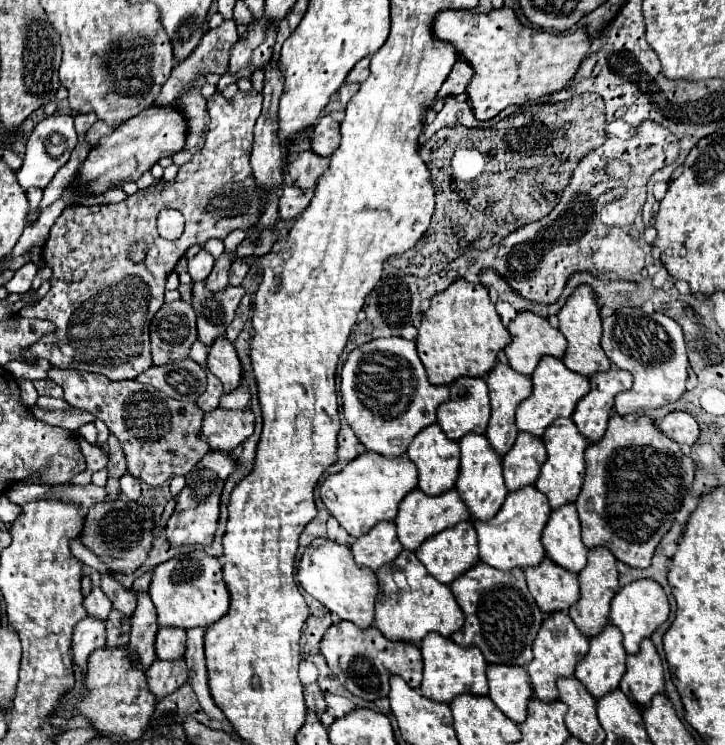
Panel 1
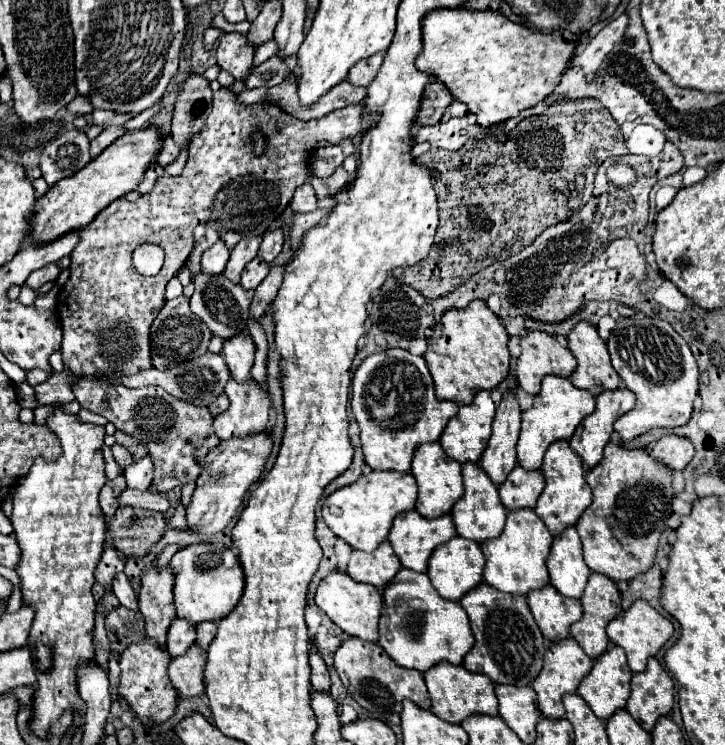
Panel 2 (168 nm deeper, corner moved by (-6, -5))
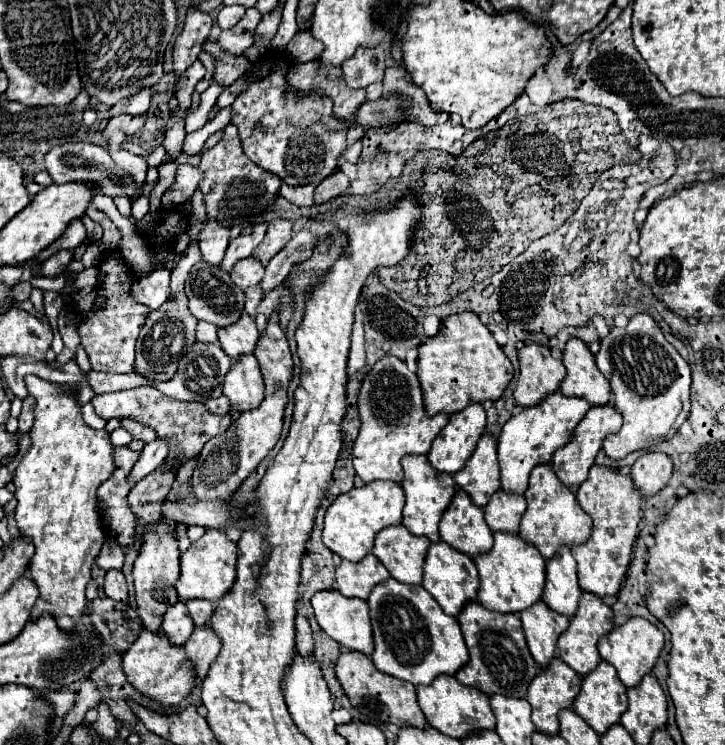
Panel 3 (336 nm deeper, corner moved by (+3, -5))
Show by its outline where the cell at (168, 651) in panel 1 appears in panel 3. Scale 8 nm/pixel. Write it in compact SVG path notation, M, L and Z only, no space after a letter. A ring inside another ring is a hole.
M177 602L175 606L171 606L163 618L163 632L167 634L167 638L177 644L177 646L183 646L191 632L193 632L193 620L187 612L187 606L183 602Z

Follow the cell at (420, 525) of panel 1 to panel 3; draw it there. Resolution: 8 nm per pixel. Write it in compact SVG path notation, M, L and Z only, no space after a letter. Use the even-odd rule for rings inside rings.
M389 526L375 536L373 554L389 570L389 574L403 584L421 584L425 554L429 550L427 538L411 536L407 528Z

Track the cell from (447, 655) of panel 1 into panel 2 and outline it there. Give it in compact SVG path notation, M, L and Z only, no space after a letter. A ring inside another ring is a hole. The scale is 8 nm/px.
M444 660L442 664L436 664L436 668L428 668L428 672L424 672L424 680L432 700L430 710L442 720L460 724L470 714L498 714L494 682L488 676L482 676L478 672L466 672L464 666L454 666Z

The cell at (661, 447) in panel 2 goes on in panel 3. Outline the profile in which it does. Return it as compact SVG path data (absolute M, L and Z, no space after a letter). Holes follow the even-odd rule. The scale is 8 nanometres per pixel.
M661 452L641 456L631 468L631 480L643 498L651 498L665 488L673 472L673 462Z

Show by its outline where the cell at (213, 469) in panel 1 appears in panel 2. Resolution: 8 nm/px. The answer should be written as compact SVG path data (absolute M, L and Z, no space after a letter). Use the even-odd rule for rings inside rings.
M266 432L252 434L244 440L230 438L220 442L216 448L212 448L206 456L204 470L196 480L192 502L186 508L186 522L188 522L186 530L196 536L212 536L222 532L236 514L236 510L240 508L248 488L260 478L270 450L272 442Z

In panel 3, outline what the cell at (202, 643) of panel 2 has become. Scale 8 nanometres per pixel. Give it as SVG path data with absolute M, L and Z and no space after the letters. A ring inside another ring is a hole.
M187 600L187 608L191 612L195 626L203 626L203 624L207 624L207 620L211 620L211 612L213 612L211 602L207 602L207 600Z

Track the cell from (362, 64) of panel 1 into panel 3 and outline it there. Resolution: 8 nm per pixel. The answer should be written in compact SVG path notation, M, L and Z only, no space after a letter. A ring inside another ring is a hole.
M383 46L359 48L351 60L341 64L343 78L349 88L367 88L373 82L381 82L387 68L387 50Z

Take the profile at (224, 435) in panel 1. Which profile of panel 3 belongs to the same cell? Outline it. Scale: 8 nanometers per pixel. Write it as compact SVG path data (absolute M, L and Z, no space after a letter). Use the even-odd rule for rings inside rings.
M253 354L241 356L225 376L223 394L231 400L231 408L241 412L257 408L263 402L263 376L259 370L259 362Z

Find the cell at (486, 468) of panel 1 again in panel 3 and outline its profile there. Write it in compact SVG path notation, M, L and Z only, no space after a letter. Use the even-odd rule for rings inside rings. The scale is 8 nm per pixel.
M463 490L455 494L455 500L443 514L439 534L445 544L465 552L471 558L479 556L481 552L489 552L493 544L493 534L483 520L483 510L475 506L471 498L463 494Z

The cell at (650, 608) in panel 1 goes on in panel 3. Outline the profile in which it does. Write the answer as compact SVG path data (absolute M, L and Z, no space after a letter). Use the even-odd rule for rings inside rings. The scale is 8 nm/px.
M629 618L623 626L615 628L607 636L603 636L599 640L597 648L599 648L601 658L615 666L619 680L627 688L635 688L635 686L639 686L639 680L643 680L643 676L653 670L653 666L663 650L663 632L643 618Z

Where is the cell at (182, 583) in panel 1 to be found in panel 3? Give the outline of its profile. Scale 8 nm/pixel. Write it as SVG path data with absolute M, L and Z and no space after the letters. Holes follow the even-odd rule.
M207 530L203 538L191 544L191 548L181 554L181 578L175 588L179 592L181 602L191 598L201 598L215 602L225 596L235 582L235 564L237 564L237 544L231 542L221 530Z

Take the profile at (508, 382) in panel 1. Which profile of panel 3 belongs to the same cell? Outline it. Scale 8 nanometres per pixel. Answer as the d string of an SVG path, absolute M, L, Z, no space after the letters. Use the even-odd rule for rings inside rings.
M483 434L465 468L453 476L457 488L467 492L471 502L481 508L501 486L495 444L497 440L491 434Z

